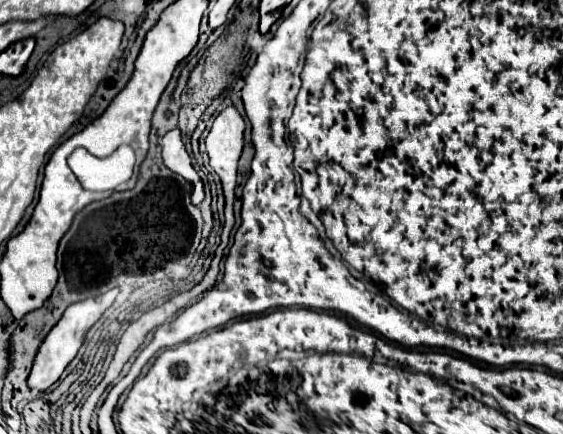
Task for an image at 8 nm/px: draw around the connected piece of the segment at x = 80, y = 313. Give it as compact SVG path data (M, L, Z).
M112 282L112 286L108 286L108 288L110 287L115 288L114 290L108 290L106 294L100 294L98 298L86 298L86 300L82 300L82 302L76 302L76 304L70 304L70 306L66 308L66 312L62 314L62 318L58 320L58 324L56 324L56 326L54 326L54 328L52 328L52 330L48 332L48 336L46 336L46 338L44 338L44 342L42 342L42 346L38 348L38 354L36 354L36 358L34 358L34 368L32 368L32 372L30 372L30 378L28 378L28 386L30 386L32 390L40 390L40 392L44 392L44 390L48 390L48 388L50 388L50 386L52 386L52 384L54 384L54 382L56 382L56 380L58 380L58 378L62 376L62 372L66 370L66 366L68 366L68 364L70 364L70 362L74 360L74 356L78 354L78 350L80 350L80 346L82 346L82 342L84 342L84 336L86 336L86 332L88 332L88 330L90 330L90 328L92 328L92 326L94 326L94 324L96 324L96 322L100 320L100 316L102 316L102 314L104 314L104 312L106 312L106 310L108 310L108 308L110 308L110 306L112 306L112 304L114 304L114 302L119 298L119 294L121 291L119 286L115 285L115 283Z

